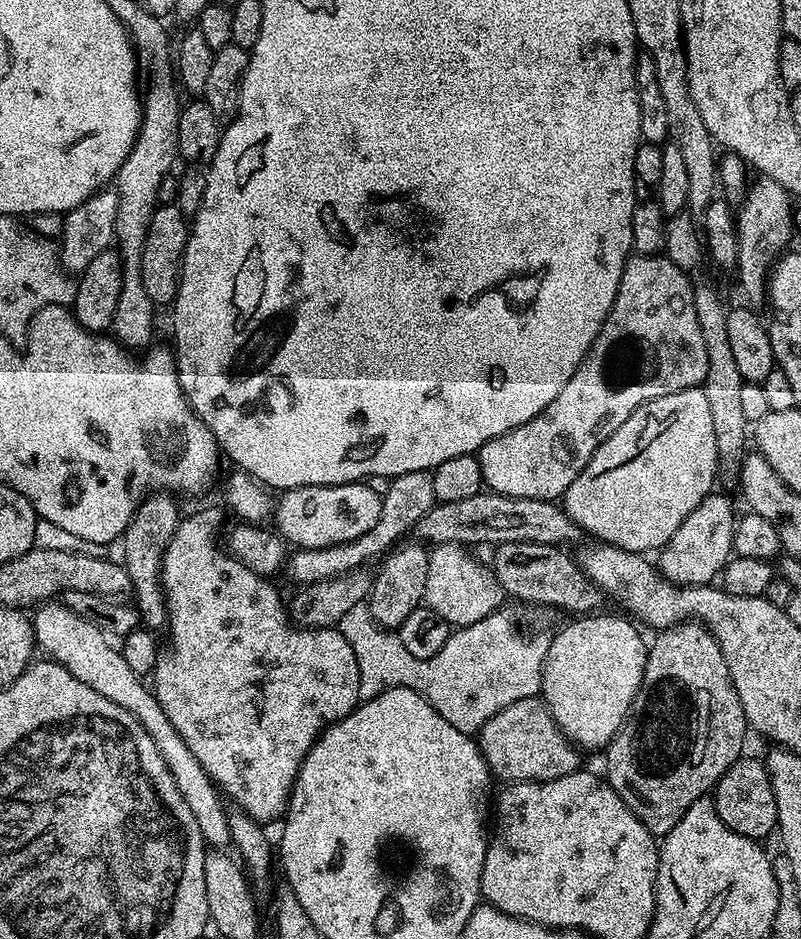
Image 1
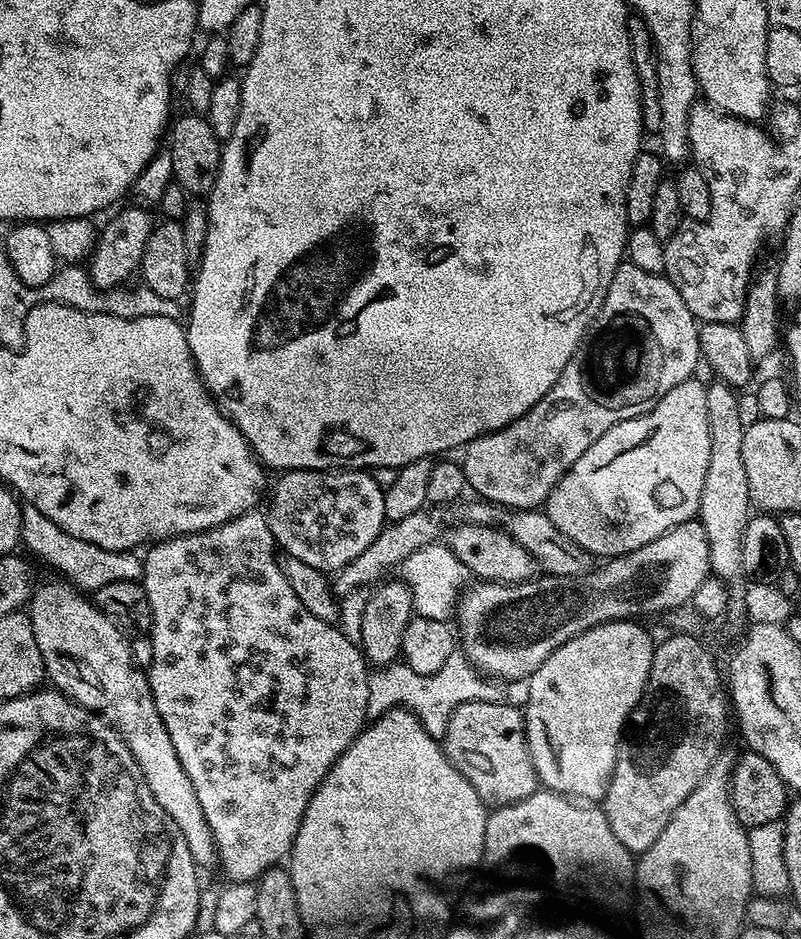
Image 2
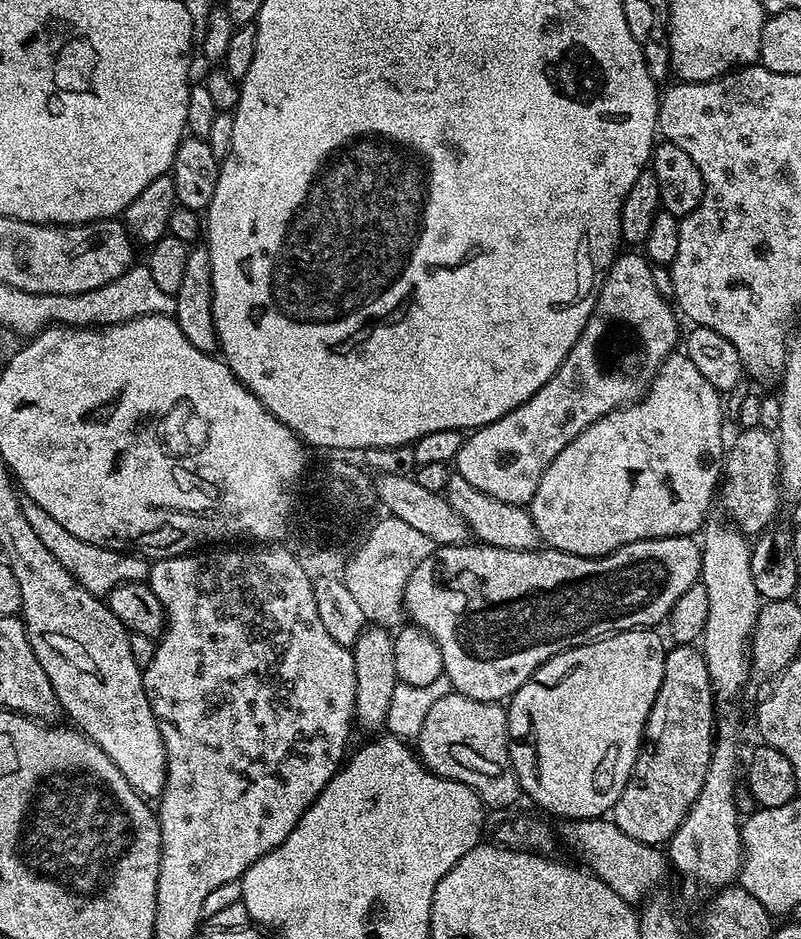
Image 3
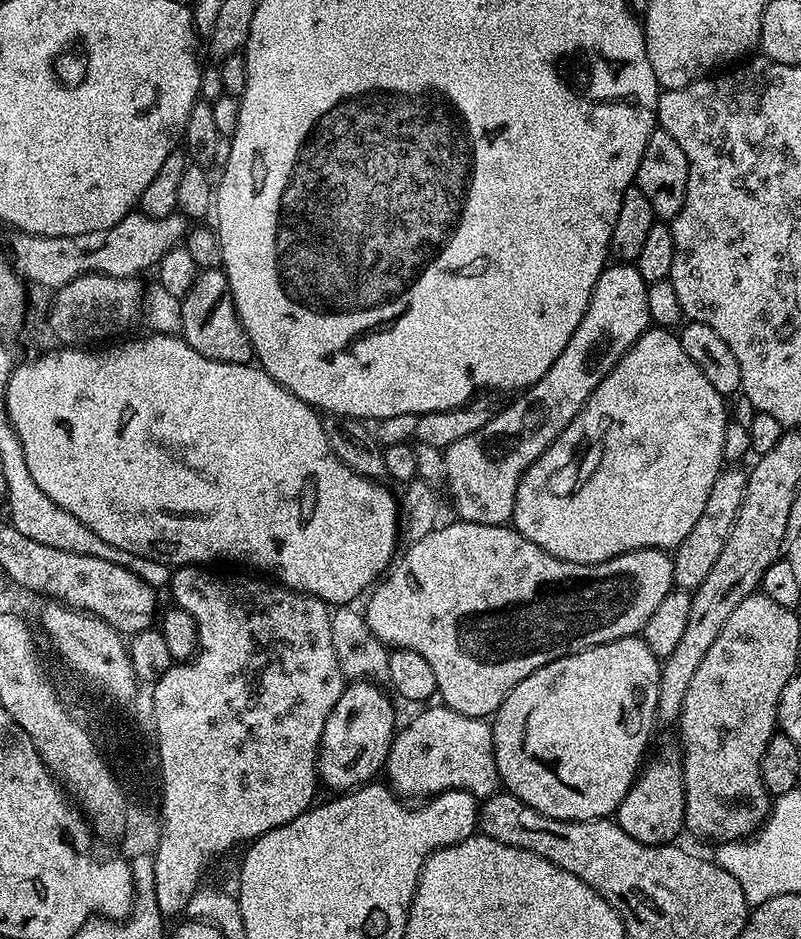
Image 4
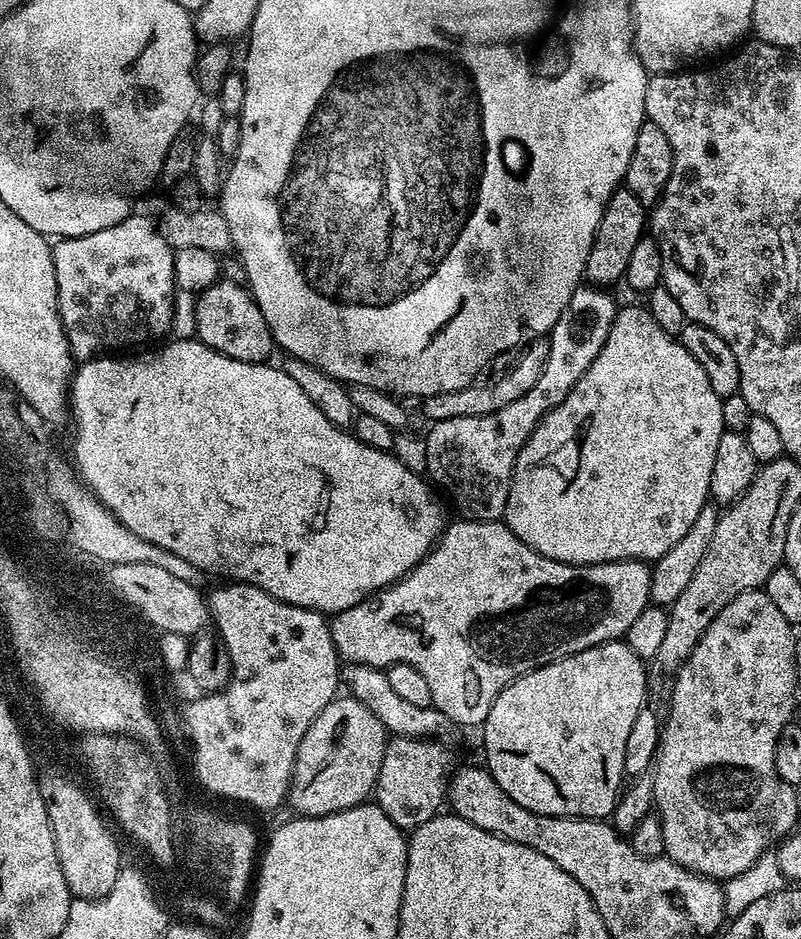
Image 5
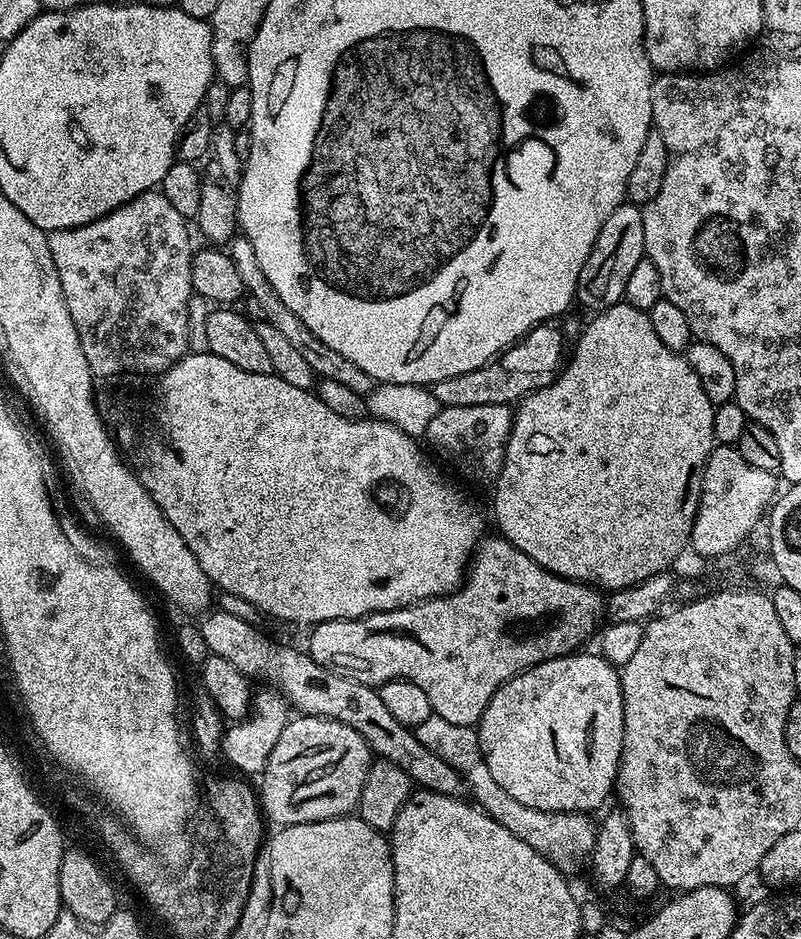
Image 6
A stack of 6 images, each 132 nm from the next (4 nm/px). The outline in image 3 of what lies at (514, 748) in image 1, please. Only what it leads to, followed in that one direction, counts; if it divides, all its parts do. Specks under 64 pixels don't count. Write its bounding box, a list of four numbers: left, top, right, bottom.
[414,691,521,809]

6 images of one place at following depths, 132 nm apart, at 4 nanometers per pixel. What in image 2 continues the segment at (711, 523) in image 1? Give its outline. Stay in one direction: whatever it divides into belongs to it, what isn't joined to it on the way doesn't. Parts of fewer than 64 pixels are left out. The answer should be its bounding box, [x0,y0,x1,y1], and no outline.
[454,519,712,681]

